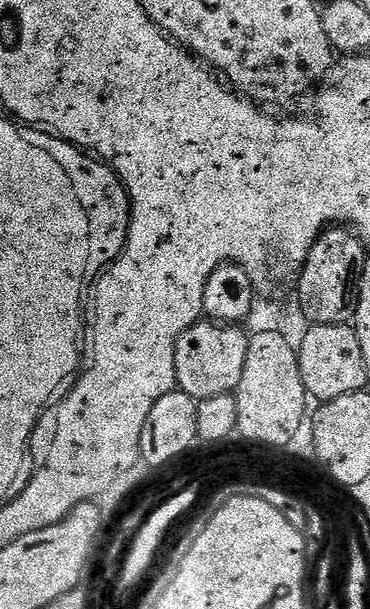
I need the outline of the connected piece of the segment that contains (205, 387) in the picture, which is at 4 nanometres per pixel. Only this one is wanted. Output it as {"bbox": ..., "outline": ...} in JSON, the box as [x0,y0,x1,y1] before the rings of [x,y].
{"bbox":[174,319,249,403],"outline":[[[201,319],[190,326],[178,339],[174,351],[179,392],[190,395],[197,403],[214,399],[215,396],[235,394],[238,383],[242,383],[248,350],[249,334],[242,330],[243,328],[217,323],[211,319]]]}

